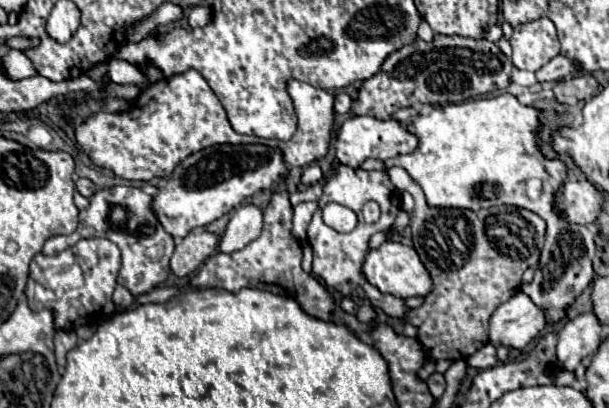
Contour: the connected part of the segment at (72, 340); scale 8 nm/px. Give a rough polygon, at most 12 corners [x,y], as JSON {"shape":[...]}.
{"shape":[[56,331],[54,353],[60,369],[66,365],[66,353],[78,343],[74,331]]}

